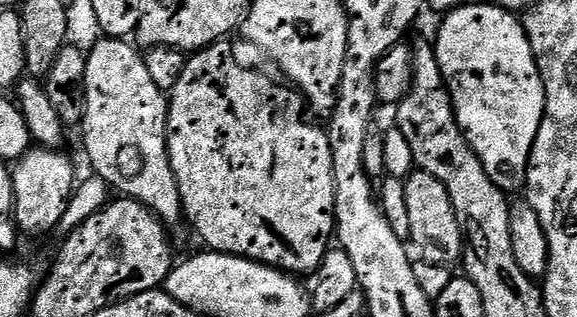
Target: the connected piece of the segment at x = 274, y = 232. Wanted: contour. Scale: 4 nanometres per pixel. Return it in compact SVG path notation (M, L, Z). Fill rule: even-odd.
M229 42L192 53L179 82L167 96L169 161L179 186L184 219L193 223L206 249L255 260L290 274L313 274L335 236L333 151L328 131L305 121L302 97L281 84L237 64Z

